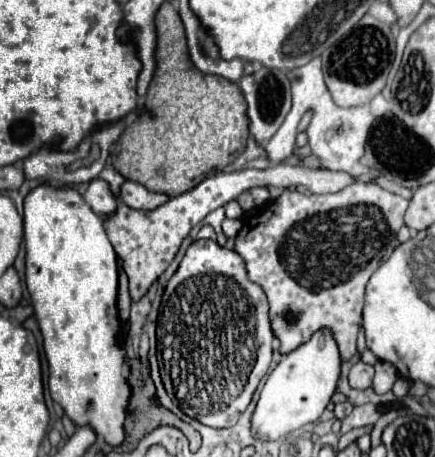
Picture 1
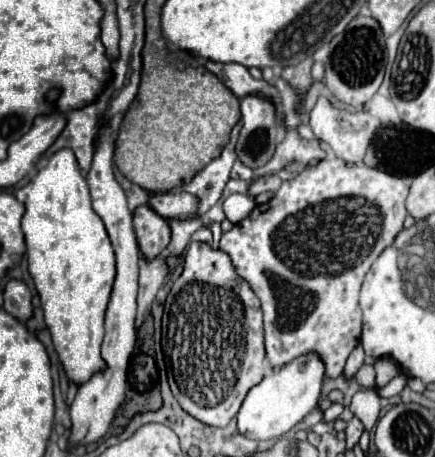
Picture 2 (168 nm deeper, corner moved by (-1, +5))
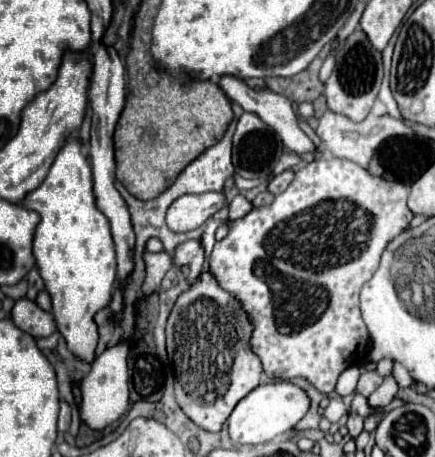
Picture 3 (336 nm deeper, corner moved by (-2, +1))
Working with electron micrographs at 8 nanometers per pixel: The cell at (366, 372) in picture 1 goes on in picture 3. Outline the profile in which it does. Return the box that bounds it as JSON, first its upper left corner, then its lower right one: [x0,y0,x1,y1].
[357,372,383,396]

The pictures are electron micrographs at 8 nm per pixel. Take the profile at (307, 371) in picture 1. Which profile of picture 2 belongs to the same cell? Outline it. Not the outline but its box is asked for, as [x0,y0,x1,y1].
[236,354,324,440]

